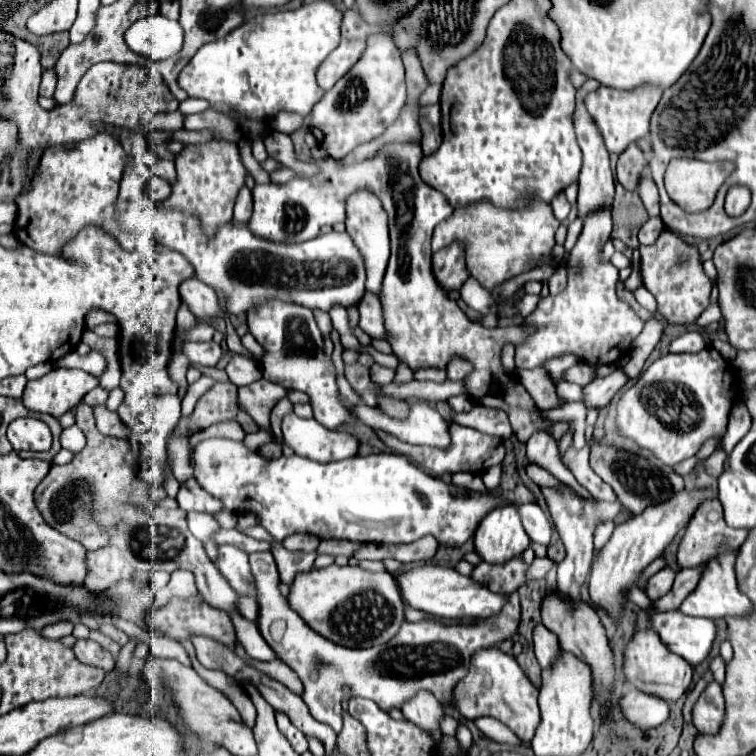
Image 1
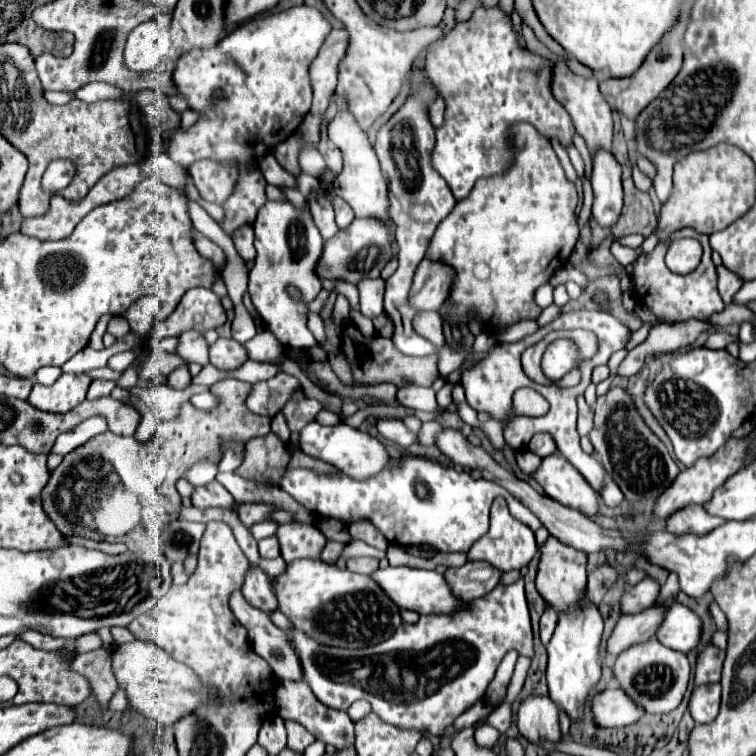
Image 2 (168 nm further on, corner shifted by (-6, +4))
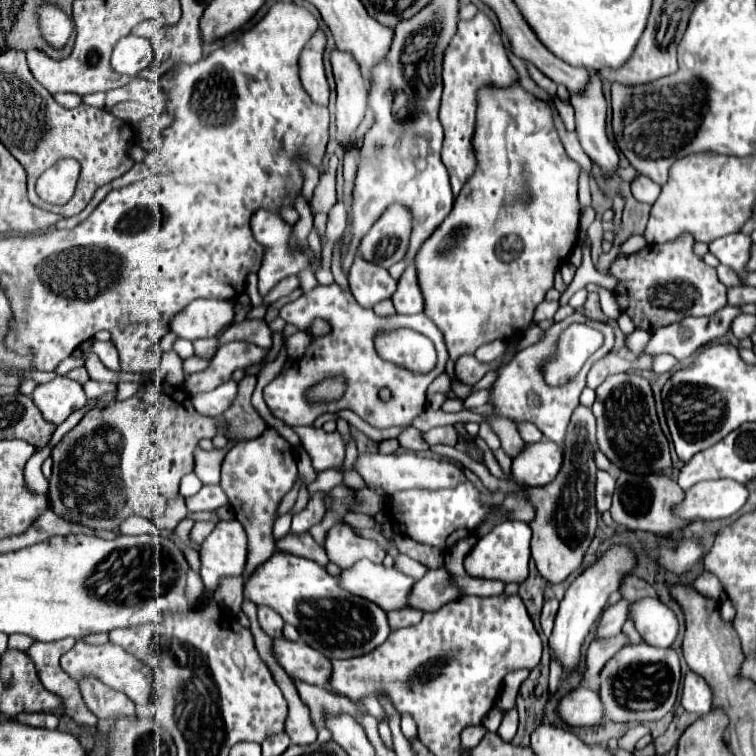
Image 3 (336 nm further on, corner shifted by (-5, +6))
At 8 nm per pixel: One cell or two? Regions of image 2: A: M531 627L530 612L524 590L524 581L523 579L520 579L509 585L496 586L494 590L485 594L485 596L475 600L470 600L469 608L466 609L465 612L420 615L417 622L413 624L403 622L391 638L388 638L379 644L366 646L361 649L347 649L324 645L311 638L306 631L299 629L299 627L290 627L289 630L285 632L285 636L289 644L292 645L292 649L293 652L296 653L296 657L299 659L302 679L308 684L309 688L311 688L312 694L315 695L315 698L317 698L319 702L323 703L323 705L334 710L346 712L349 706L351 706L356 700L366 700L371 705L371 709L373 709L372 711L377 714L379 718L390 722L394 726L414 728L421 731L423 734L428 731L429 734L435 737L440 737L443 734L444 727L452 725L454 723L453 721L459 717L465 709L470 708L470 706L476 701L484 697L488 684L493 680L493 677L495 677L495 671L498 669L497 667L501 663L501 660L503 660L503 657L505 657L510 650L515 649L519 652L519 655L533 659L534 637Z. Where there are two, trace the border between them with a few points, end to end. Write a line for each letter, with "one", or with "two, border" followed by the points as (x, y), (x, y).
A: one

